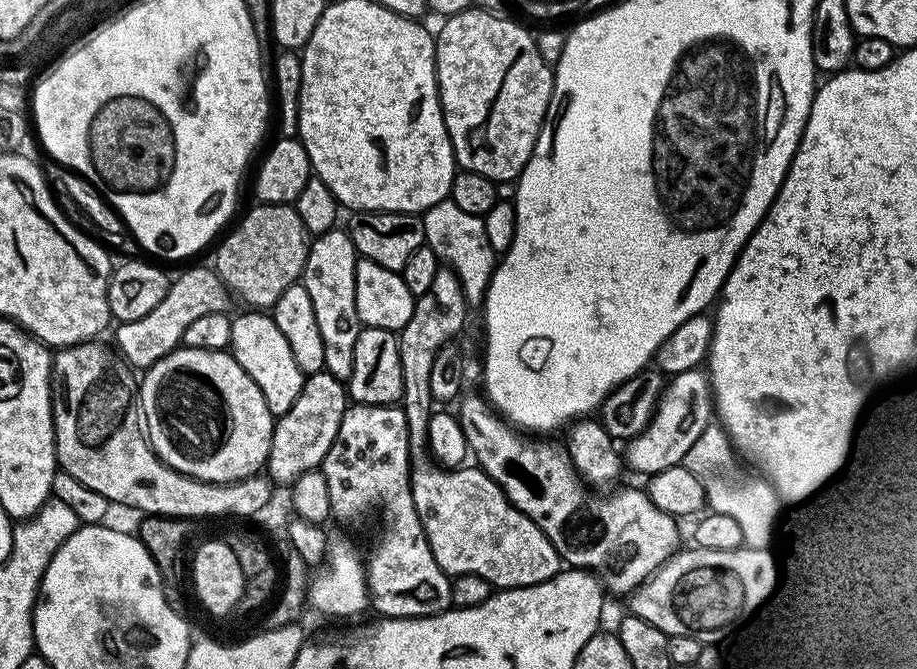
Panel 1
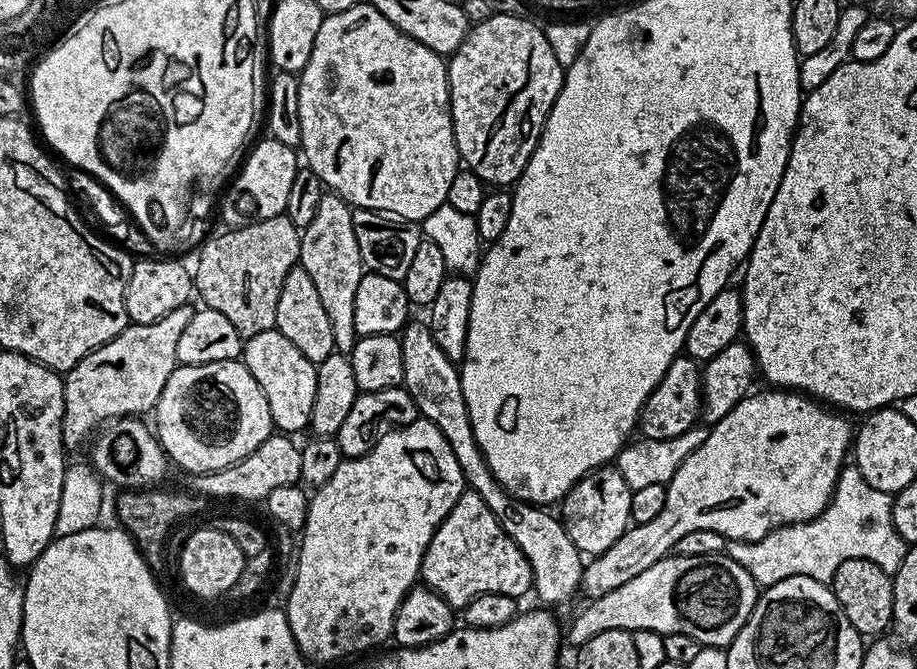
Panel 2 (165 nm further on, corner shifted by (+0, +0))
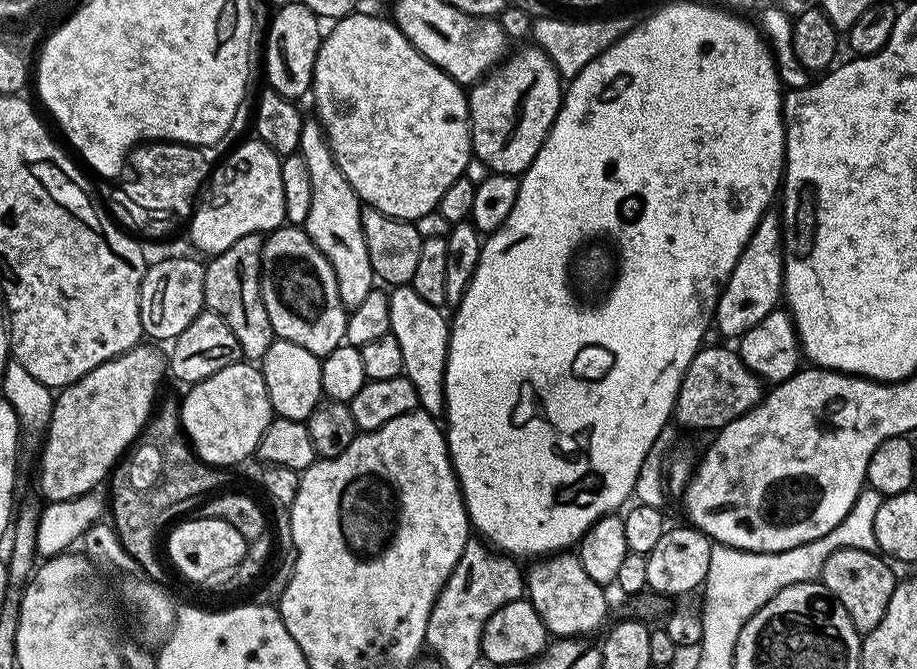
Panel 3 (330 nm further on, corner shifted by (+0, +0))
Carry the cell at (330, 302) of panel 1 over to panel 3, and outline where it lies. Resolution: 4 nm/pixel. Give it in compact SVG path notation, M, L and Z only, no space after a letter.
M305 119L300 135L299 155L306 158L306 166L310 169L310 214L302 227L314 246L326 254L330 266L334 266L338 294L345 308L357 308L366 299L366 294L374 291L370 254L366 254L366 238L362 234L362 201L350 182L346 182L346 174L338 170L332 147L328 145L328 135L324 133L319 120Z

